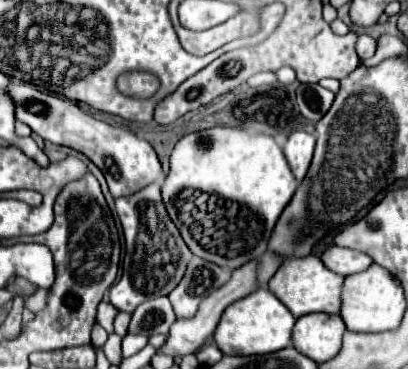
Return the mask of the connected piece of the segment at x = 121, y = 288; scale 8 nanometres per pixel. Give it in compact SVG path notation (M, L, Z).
M148 185L130 197L116 199L116 211L126 237L126 253L122 263L122 277L110 287L110 303L120 311L132 313L146 299L168 295L184 277L192 253L168 217L158 185Z

